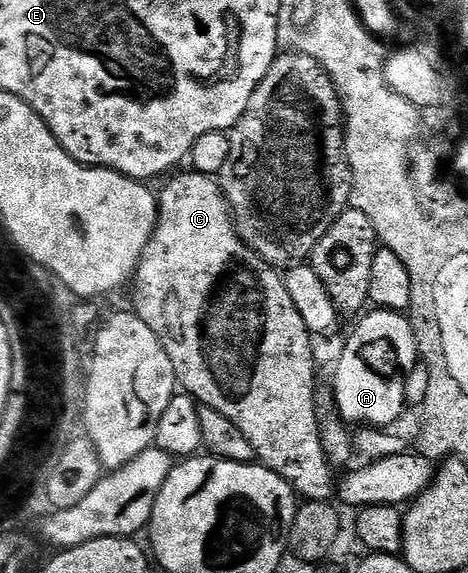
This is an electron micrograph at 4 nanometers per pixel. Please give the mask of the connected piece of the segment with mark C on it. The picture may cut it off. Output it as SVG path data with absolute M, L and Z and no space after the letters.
M187 169L184 175L174 175L166 180L168 183L164 185L163 192L161 190L158 192L159 218L155 220L155 231L141 253L139 264L135 266L134 314L138 315L141 321L145 321L145 325L149 325L153 333L157 333L165 353L169 353L169 361L173 361L178 386L202 406L217 409L217 413L229 417L229 421L233 421L233 425L237 425L237 429L245 433L249 445L253 445L255 450L255 459L262 466L280 475L294 489L300 500L313 502L334 500L337 495L337 477L331 473L331 463L327 460L327 451L323 448L322 437L319 436L319 411L315 408L317 364L313 350L313 336L307 330L305 321L301 321L301 313L297 313L293 300L289 297L289 289L285 289L284 276L276 268L270 267L256 251L249 249L249 245L245 245L245 241L241 241L236 235L235 222L231 219L231 211L227 208L227 199L212 176L202 175L194 169Z

